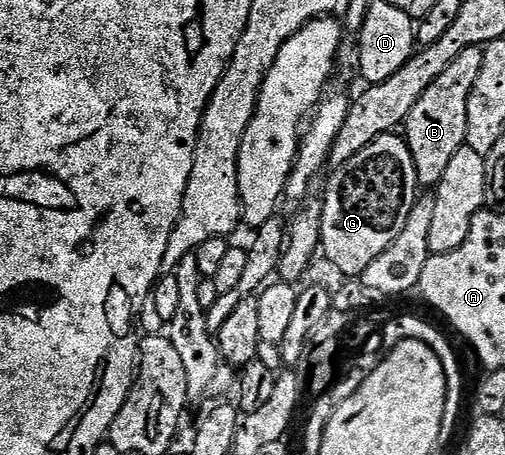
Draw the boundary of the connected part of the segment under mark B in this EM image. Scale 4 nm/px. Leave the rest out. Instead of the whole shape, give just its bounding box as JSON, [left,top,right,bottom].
[402,45,483,190]

